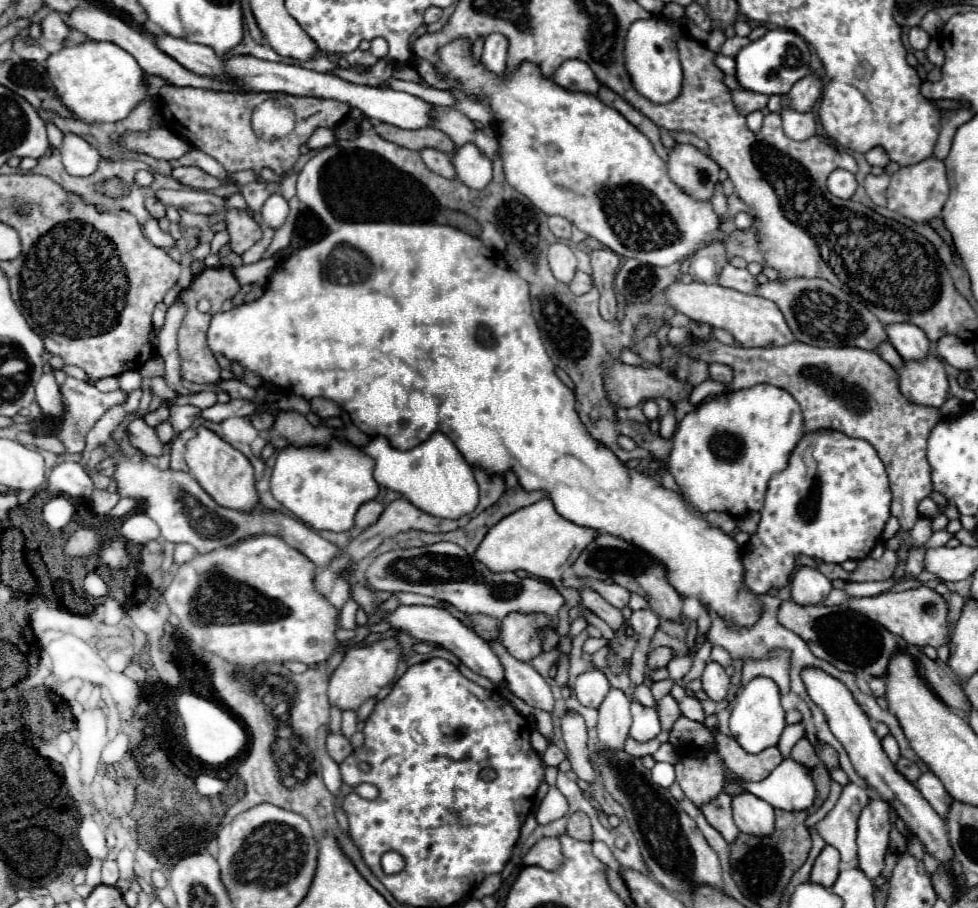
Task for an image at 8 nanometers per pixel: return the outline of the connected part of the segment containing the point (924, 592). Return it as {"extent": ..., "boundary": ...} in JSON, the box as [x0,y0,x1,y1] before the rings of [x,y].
{"extent":[845,585,949,647],"boundary":[[[919,585],[915,589],[905,589],[905,591],[885,591],[873,597],[849,597],[845,603],[849,609],[853,609],[859,615],[869,617],[871,621],[883,625],[889,629],[893,635],[899,635],[905,639],[909,645],[931,645],[931,647],[941,647],[949,645],[949,603],[947,595],[939,595],[927,585]]]}

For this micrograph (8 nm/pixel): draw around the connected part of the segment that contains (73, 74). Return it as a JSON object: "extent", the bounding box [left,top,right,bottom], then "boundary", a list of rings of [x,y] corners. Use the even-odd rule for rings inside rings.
{"extent":[47,39,149,123],"boundary":[[[87,39],[79,45],[65,45],[59,53],[47,59],[47,73],[61,101],[75,113],[77,119],[85,123],[115,123],[125,119],[139,103],[149,97],[145,71],[139,67],[137,59],[109,41]]]}

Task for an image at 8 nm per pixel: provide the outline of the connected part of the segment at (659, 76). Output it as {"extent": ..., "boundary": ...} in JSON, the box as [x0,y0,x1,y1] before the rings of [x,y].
{"extent":[625,17,683,103],"boundary":[[[653,17],[653,19],[635,21],[629,27],[627,41],[625,41],[627,73],[629,73],[635,89],[653,103],[669,103],[681,91],[683,73],[681,73],[679,53],[677,53],[677,45],[675,45],[681,25],[683,23],[675,25],[675,21],[667,21],[663,17]]]}

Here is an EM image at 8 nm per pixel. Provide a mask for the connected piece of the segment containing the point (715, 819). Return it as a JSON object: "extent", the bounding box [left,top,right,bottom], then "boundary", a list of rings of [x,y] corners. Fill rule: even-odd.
{"extent":[701,793,739,843],"boundary":[[[721,793],[715,799],[711,799],[709,803],[701,805],[701,811],[703,811],[705,819],[725,837],[727,843],[735,841],[735,837],[739,835],[739,829],[737,829],[737,825],[733,821],[731,797],[727,793]]]}

